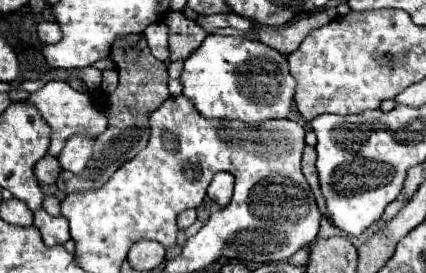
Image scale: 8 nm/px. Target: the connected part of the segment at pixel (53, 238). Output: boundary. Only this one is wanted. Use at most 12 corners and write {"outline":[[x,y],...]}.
{"outline":[[35,212],[33,222],[47,246],[69,240],[67,218]]}

